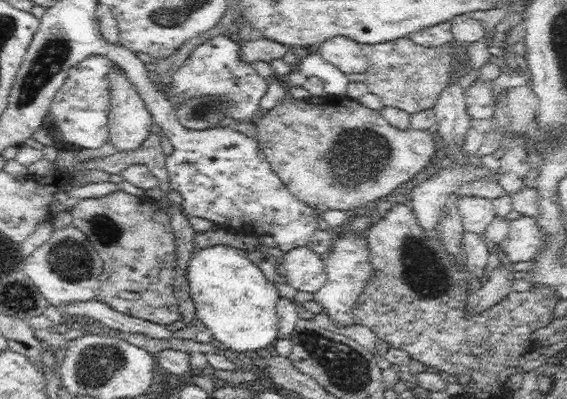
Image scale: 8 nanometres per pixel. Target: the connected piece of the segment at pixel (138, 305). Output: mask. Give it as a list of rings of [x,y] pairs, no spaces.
[[[118,188],[100,198],[81,200],[70,211],[72,225],[86,234],[104,260],[98,301],[124,314],[161,325],[181,318],[173,293],[177,246],[166,204]]]

